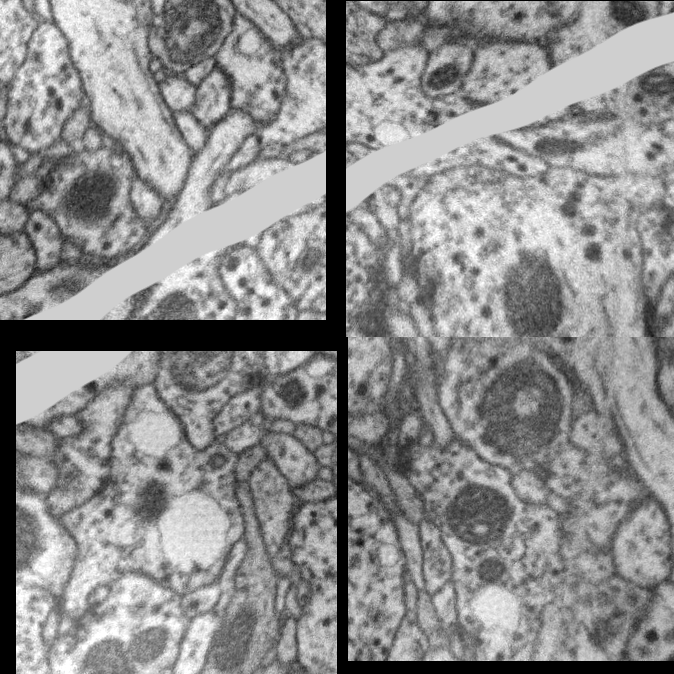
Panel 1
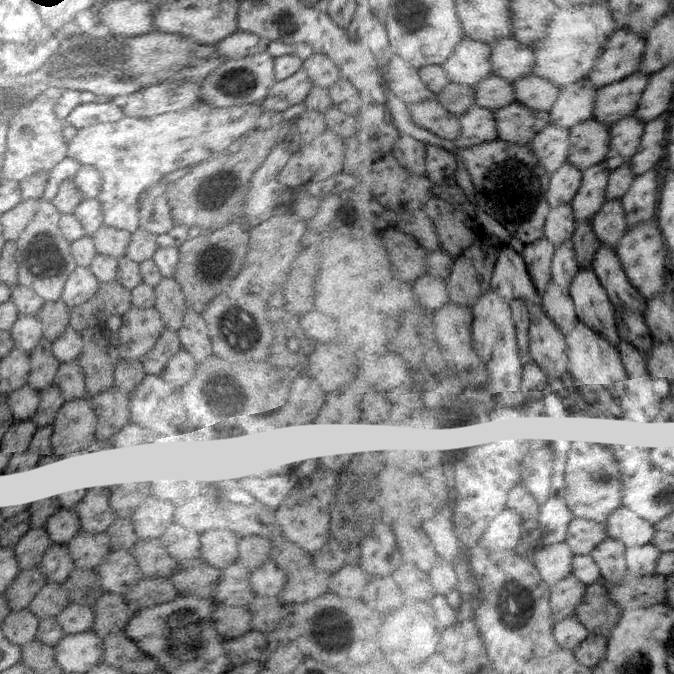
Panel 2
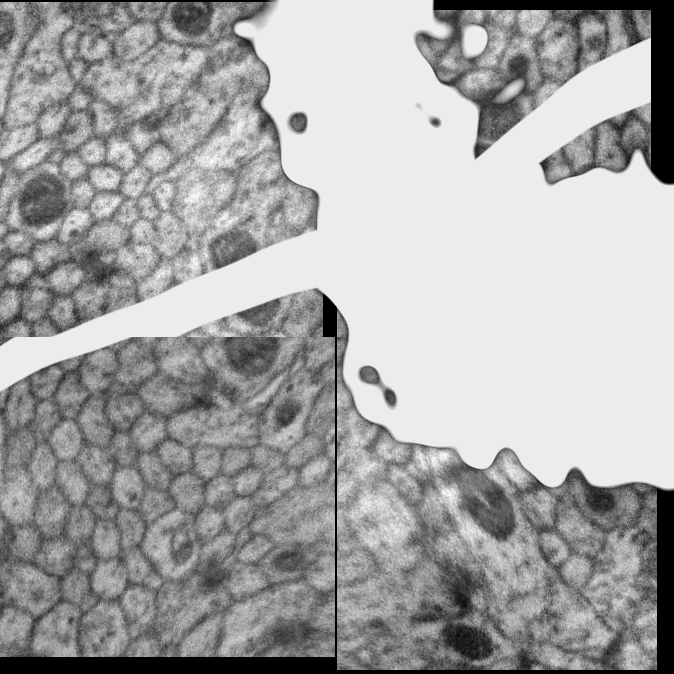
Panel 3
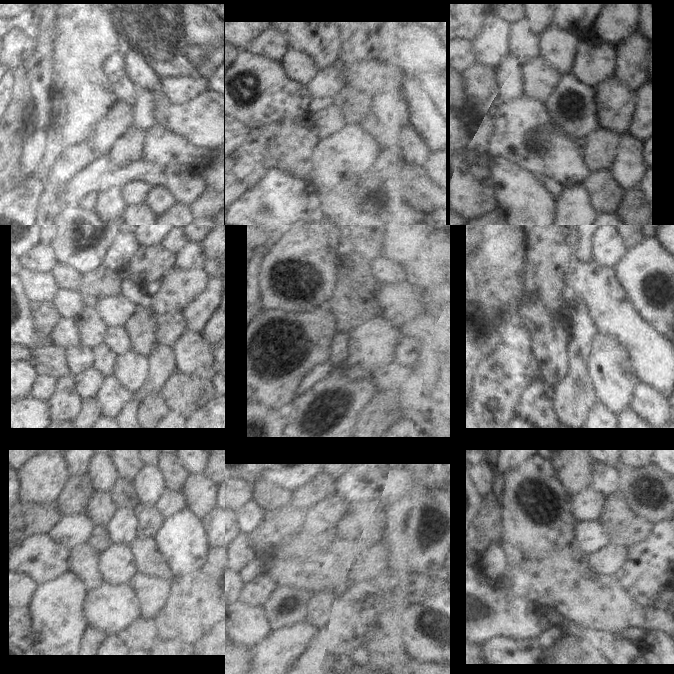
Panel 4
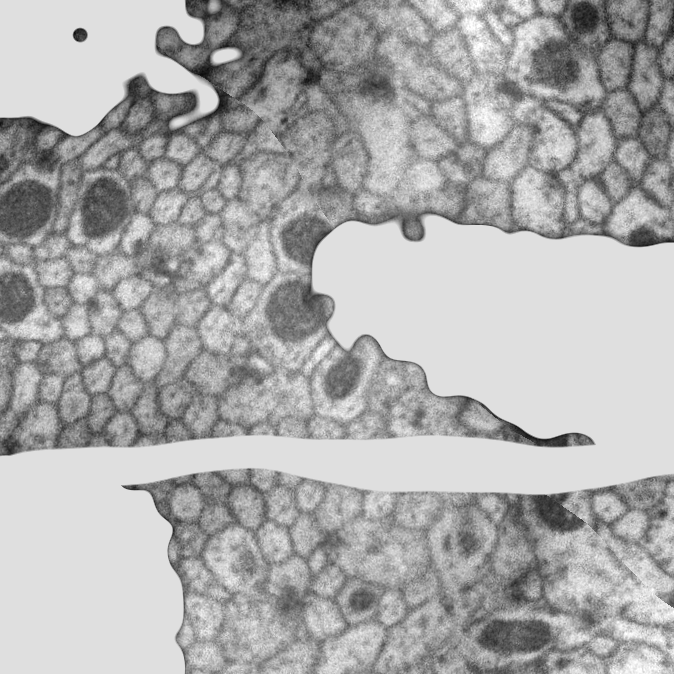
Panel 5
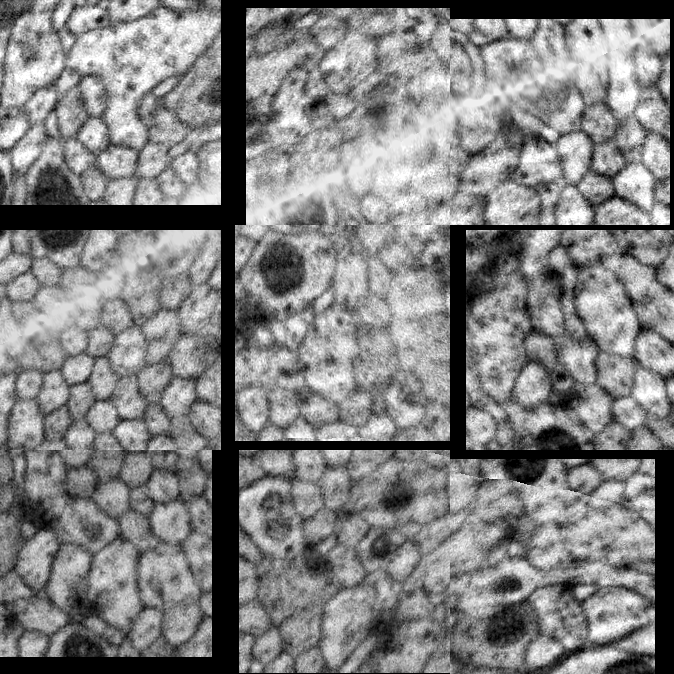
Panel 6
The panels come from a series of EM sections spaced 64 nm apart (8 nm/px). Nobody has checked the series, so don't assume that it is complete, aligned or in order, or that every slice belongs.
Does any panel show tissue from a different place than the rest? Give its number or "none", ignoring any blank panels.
1

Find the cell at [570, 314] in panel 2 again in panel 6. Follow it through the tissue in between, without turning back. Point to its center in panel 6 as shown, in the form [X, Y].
[601, 189]

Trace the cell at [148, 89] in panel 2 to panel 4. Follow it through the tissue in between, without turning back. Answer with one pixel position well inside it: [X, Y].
[180, 90]

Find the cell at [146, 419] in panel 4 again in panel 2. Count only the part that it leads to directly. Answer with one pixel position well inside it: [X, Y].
[126, 496]

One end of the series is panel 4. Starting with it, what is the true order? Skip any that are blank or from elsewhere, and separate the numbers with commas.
4, 5, 3, 6, 2

